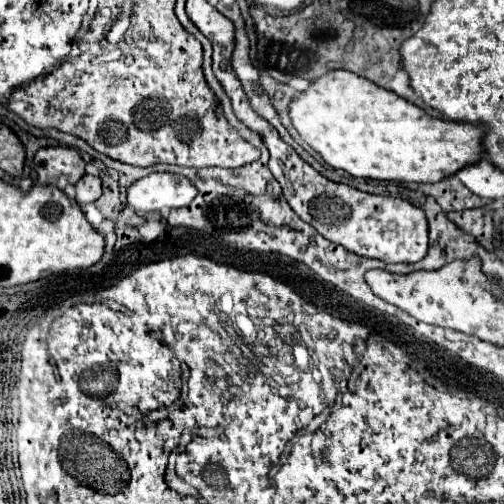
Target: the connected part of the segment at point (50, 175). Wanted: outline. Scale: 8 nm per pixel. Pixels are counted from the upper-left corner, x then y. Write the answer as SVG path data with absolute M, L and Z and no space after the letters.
M42 147L36 151L34 169L38 183L56 185L64 189L68 183L76 183L84 171L84 159L72 147Z

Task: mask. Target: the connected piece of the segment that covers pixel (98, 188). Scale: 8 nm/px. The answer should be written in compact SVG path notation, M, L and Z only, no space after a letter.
M86 173L74 187L76 187L76 201L80 205L94 203L102 195L102 181L96 175Z

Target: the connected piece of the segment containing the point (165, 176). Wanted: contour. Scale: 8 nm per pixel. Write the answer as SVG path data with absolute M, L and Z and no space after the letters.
M152 173L128 187L128 205L136 211L168 213L170 209L190 205L194 197L196 187L192 181L176 173Z

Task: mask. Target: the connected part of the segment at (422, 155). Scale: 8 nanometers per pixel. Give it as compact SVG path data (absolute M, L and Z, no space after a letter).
M336 69L318 77L308 91L300 93L290 103L290 117L302 139L310 147L314 147L328 165L332 165L334 169L344 169L354 177L404 181L404 183L406 181L434 183L440 181L442 177L456 175L460 169L484 157L482 147L484 129L480 129L476 123L430 117L422 107L406 101L394 91L378 87L376 83L344 69Z

